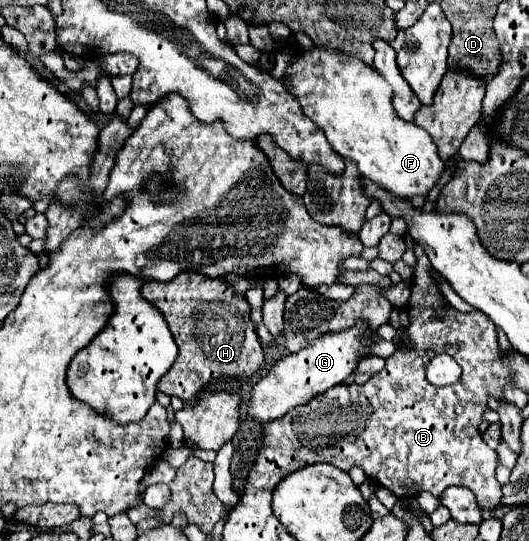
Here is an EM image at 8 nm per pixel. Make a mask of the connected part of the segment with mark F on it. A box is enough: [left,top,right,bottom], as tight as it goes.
[284,45,446,199]

